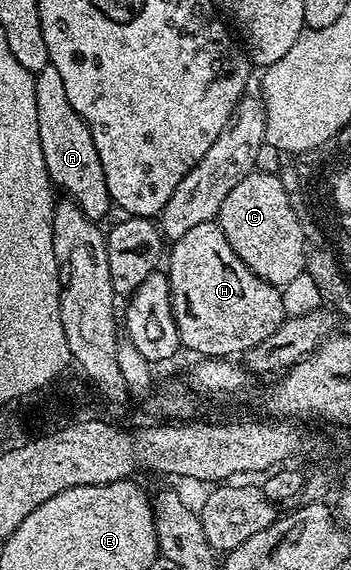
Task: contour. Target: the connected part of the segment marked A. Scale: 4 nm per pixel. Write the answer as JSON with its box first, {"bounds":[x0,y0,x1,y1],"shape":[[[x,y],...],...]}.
{"bounds":[34,62,112,221],"shape":[[[47,62],[45,69],[34,72],[35,92],[37,93],[37,133],[41,133],[41,153],[45,157],[45,169],[49,173],[52,184],[66,198],[78,205],[90,219],[103,221],[107,210],[112,210],[111,194],[105,185],[105,169],[101,169],[101,157],[97,157],[97,145],[93,145],[93,133],[89,133],[89,125],[69,105],[69,96],[65,93],[65,85],[61,81],[61,73],[55,66]]]}

